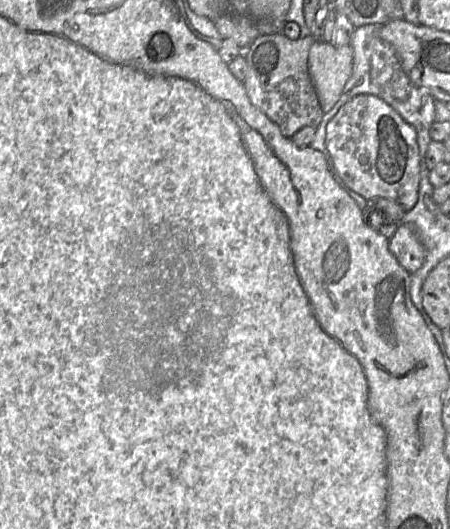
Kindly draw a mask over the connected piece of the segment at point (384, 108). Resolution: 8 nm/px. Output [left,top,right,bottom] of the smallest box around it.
[325,94,420,212]

